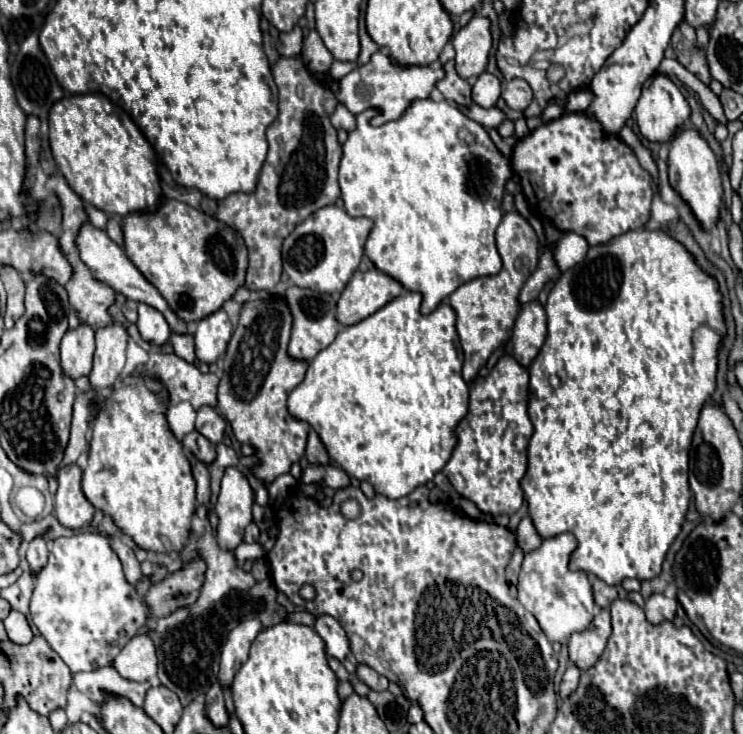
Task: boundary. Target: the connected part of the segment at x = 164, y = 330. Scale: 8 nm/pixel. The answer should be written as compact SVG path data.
M139 304L137 328L139 328L141 338L145 342L149 342L151 346L155 346L155 348L169 342L171 330L169 330L169 324L167 324L165 316L159 310L155 310L153 306L149 306L149 304Z

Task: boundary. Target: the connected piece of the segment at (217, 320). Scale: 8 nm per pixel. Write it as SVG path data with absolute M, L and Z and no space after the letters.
M217 310L203 318L195 330L195 354L203 364L215 364L227 350L227 342L233 336L233 326L225 310Z

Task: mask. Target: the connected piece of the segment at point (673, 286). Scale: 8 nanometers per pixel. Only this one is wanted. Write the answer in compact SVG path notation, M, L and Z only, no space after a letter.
M639 228L621 238L613 238L609 246L591 246L585 262L561 274L547 298L547 340L533 360L531 374L531 394L529 394L529 416L533 422L533 436L529 440L529 468L521 482L525 498L529 502L529 516L537 526L541 538L551 538L561 532L573 532L577 538L577 550L571 556L571 568L583 570L587 574L595 574L607 584L619 584L623 578L649 580L661 574L661 564L665 554L677 534L681 532L681 524L685 520L691 488L687 480L689 470L689 448L693 440L693 432L697 426L697 418L703 410L703 404L711 400L717 390L717 364L719 350L723 338L727 334L727 322L723 312L723 296L719 290L719 282L709 276L695 260L695 256L673 236L663 230L647 230Z

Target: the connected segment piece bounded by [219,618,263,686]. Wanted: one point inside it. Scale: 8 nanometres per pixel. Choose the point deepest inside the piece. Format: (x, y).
(236, 648)

